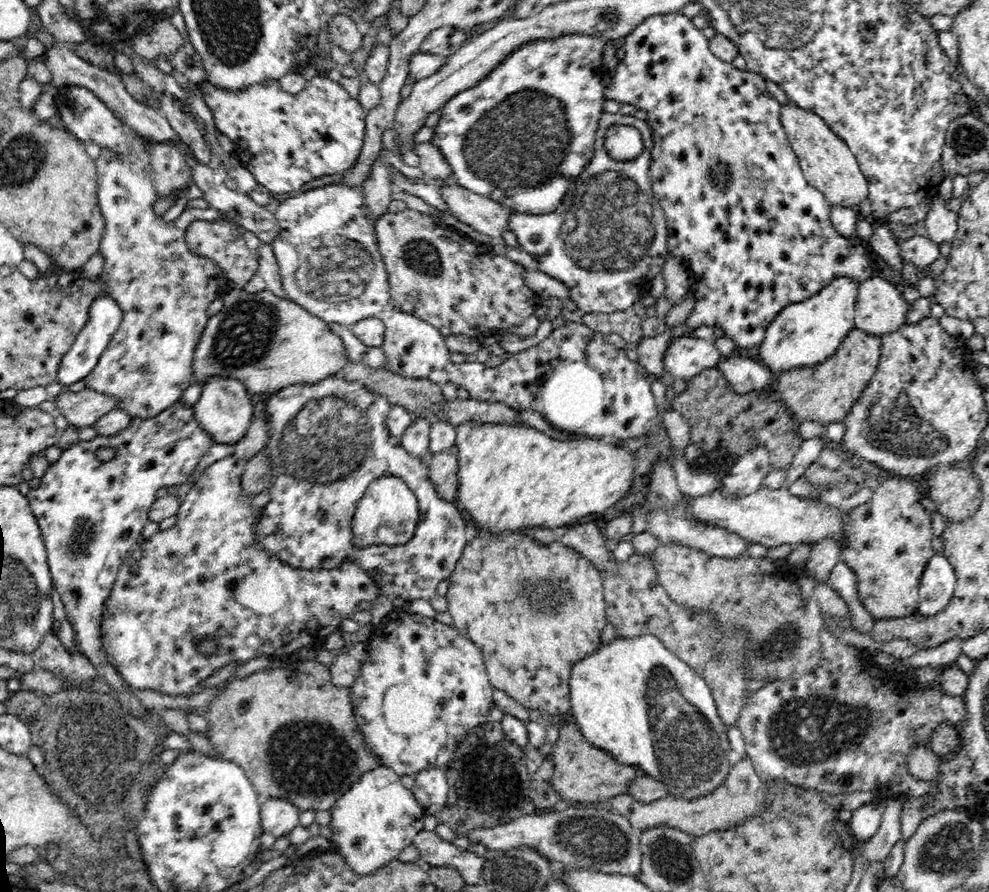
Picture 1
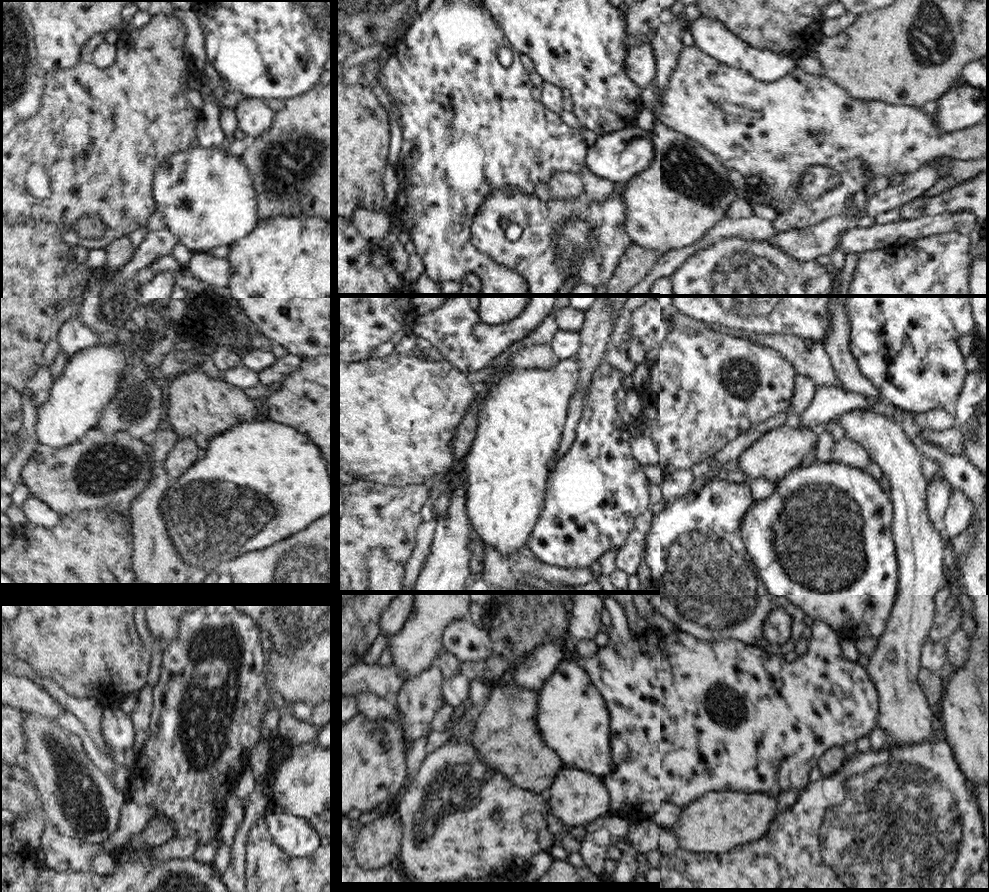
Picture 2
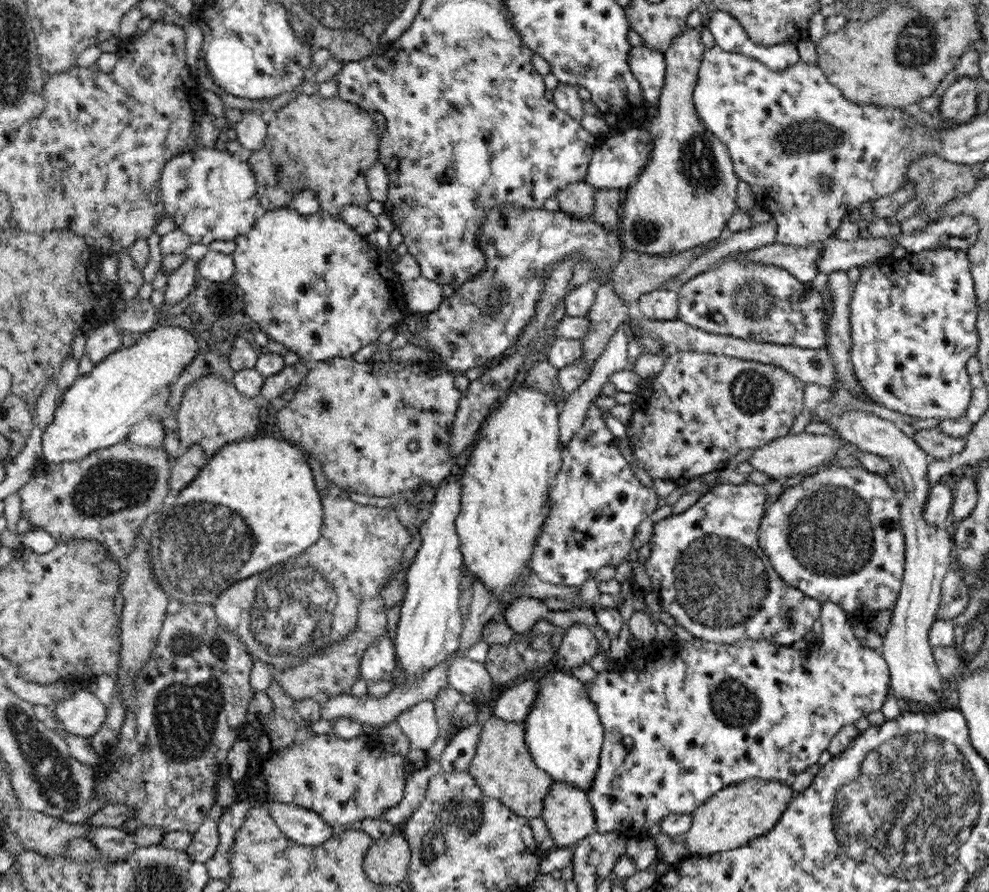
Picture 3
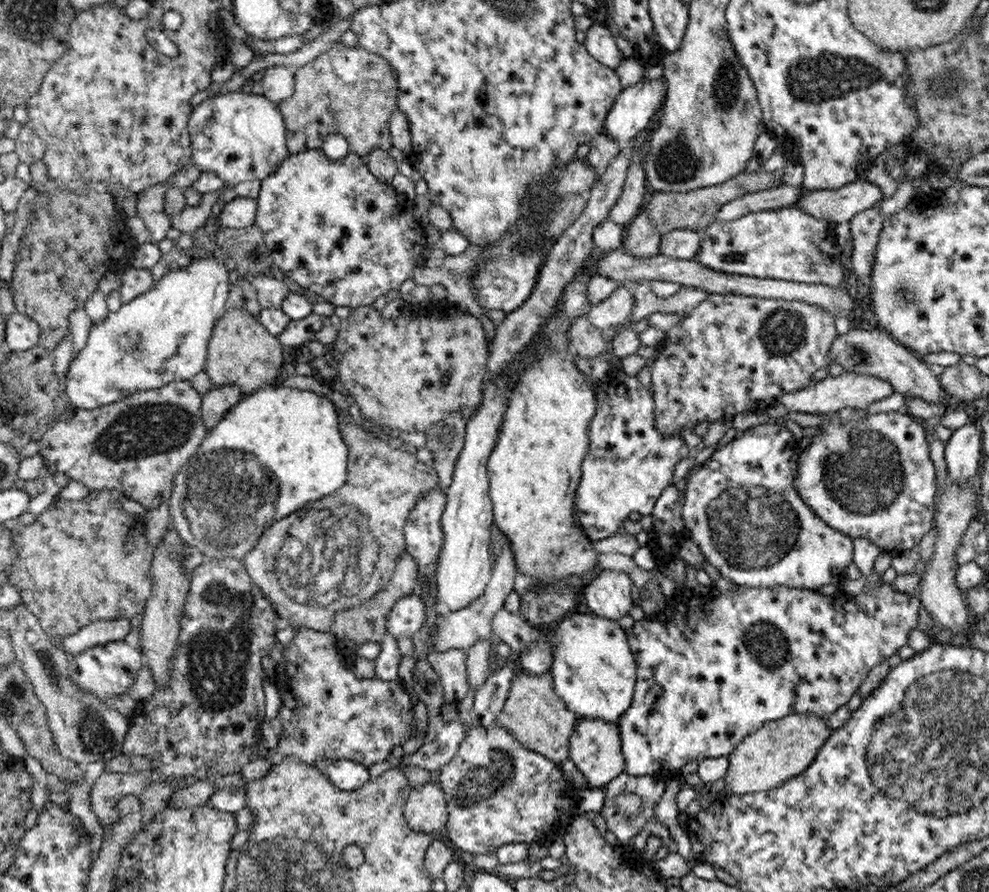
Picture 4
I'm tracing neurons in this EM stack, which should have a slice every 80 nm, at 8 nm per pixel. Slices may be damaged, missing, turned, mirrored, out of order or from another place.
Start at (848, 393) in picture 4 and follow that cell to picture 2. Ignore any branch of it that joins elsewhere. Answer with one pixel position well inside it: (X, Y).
(775, 454)

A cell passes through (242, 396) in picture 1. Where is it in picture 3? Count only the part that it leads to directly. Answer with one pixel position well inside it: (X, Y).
(620, 160)

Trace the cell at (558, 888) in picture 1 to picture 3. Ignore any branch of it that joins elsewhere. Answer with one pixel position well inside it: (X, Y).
(101, 342)

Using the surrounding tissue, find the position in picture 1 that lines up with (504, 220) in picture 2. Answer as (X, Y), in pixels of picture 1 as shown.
(309, 529)

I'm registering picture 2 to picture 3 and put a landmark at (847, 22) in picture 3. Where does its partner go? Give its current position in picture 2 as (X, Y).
(851, 25)

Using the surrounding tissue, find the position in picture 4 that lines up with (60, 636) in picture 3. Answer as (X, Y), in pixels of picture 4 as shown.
(92, 583)

